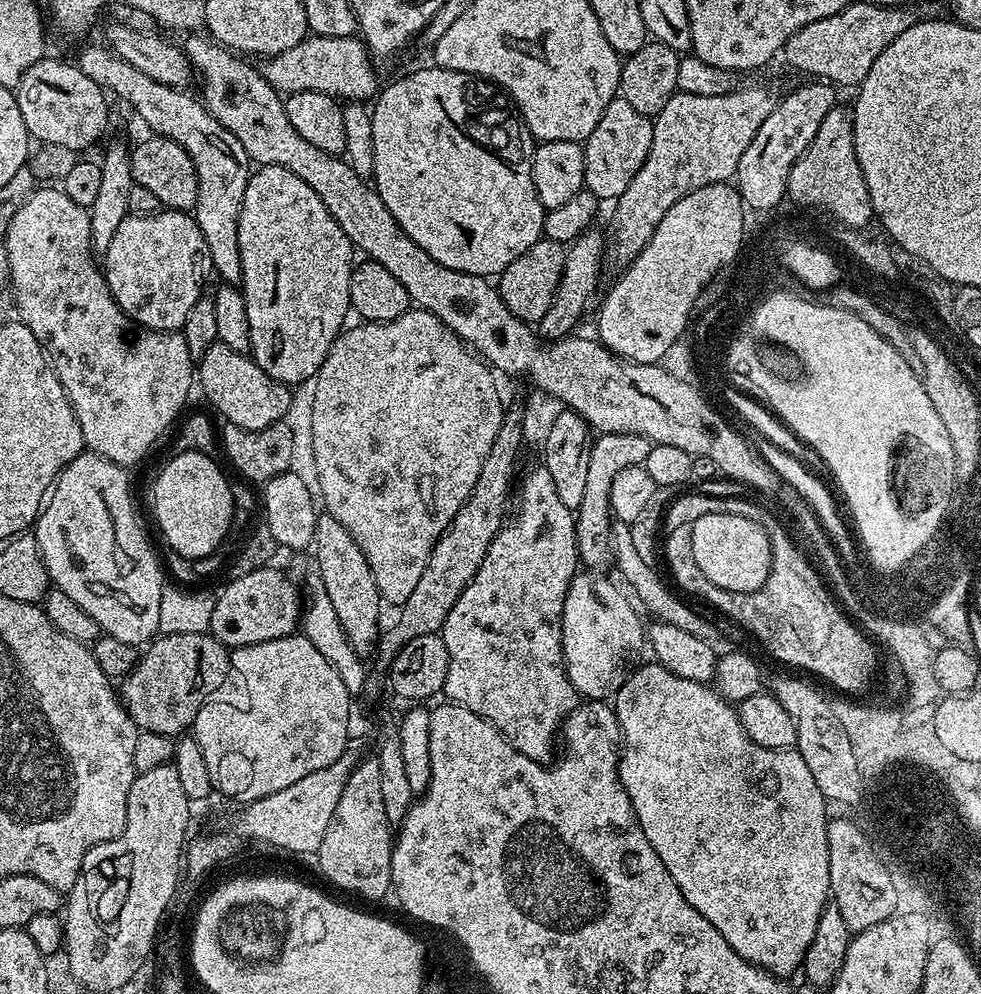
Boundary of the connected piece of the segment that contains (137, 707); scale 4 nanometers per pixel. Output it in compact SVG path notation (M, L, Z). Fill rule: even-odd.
M166 632L157 635L139 653L132 672L123 677L124 685L119 685L118 695L139 731L176 738L191 729L200 707L217 695L215 692L227 682L228 676L230 649L211 634Z

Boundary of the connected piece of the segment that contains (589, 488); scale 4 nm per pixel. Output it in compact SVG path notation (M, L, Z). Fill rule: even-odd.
M606 433L592 440L590 467L586 477L586 490L582 497L582 506L575 509L576 517L576 555L588 570L604 570L612 560L612 526L614 523L610 506L610 485L618 470L626 466L643 464L646 454L650 454L653 443L638 434Z

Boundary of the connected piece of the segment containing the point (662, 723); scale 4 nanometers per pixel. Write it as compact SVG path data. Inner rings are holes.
M641 663L629 675L628 679L615 694L614 707L620 723L620 781L626 794L632 800L634 814L646 834L650 838L650 846L654 846L654 854L662 858L662 866L670 870L670 878L682 890L686 902L730 942L730 946L748 964L765 968L777 978L788 978L792 971L799 969L804 963L804 955L814 939L814 930L818 930L818 918L825 904L829 903L830 893L830 858L828 857L828 839L826 830L830 819L829 801L824 799L822 790L818 790L818 782L814 782L814 774L810 774L810 766L795 750L768 749L758 746L748 736L747 730L740 725L737 709L725 700L713 687L699 684L690 678L678 678L670 670L660 664Z

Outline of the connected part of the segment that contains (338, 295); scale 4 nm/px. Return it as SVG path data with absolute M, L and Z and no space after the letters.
M266 164L257 167L248 178L246 194L242 198L242 214L238 222L238 250L242 254L242 291L246 302L246 318L250 322L250 342L252 343L250 355L252 359L262 370L266 370L266 374L270 374L270 378L279 380L282 384L295 386L295 384L302 383L303 380L311 381L322 366L330 346L345 327L344 319L350 316L350 282L354 267L354 259L352 260L354 247L350 238L343 233L342 227L331 216L318 194L314 190L310 190L310 186L306 186L306 182L302 182L302 178L298 178L298 174L290 174L290 170L286 170L282 166Z

